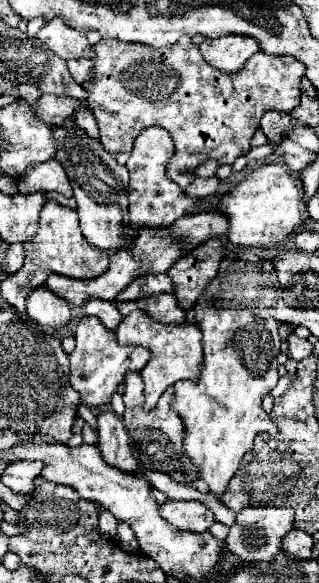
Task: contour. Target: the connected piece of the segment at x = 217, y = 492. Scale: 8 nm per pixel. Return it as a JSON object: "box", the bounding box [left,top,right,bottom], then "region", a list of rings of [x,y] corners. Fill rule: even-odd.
{"box":[170,294,280,500],"region":[[[202,294],[202,296],[198,298],[194,310],[196,310],[196,322],[198,322],[198,326],[200,326],[200,330],[202,330],[202,336],[204,336],[204,338],[202,338],[204,362],[202,362],[202,370],[200,370],[196,382],[178,382],[178,384],[174,386],[174,396],[172,396],[172,400],[170,400],[170,408],[180,416],[182,424],[184,424],[184,452],[186,452],[186,456],[188,456],[188,458],[192,460],[192,464],[196,466],[200,478],[208,484],[210,494],[214,494],[214,496],[220,500],[220,496],[224,494],[228,482],[230,482],[232,476],[236,474],[242,456],[252,448],[252,444],[254,444],[254,436],[256,436],[258,432],[270,432],[272,436],[278,432],[276,424],[274,424],[274,422],[270,420],[270,416],[262,410],[262,398],[264,398],[266,394],[270,394],[270,390],[278,384],[278,378],[280,378],[280,376],[278,376],[278,360],[276,360],[276,356],[280,354],[278,322],[272,320],[272,318],[266,318],[266,320],[264,320],[264,318],[258,318],[258,316],[254,316],[254,314],[248,312],[248,310],[222,310],[222,308],[214,308],[214,306],[208,302],[208,296],[206,296],[206,294]]]}

